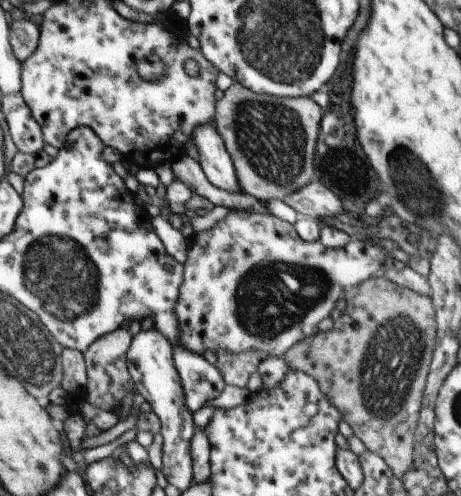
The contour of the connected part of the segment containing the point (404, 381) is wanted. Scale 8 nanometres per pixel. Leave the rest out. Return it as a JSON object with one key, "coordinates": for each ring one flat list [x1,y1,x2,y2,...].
{"coordinates":[[369,277,344,294,345,308,333,321,328,331,319,331,313,337,303,338,281,357,289,369,303,371,318,383,319,390,339,414,341,420,367,448,378,454,383,462,401,479,413,460,413,440,421,395,431,362,431,350,435,346,435,318,429,295,417,294,401,288,390,279]]}

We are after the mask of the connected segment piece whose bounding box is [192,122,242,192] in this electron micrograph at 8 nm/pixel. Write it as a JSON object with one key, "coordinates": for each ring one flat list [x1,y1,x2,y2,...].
{"coordinates":[[207,122,207,126,199,126,195,129,192,140,197,148,198,164,205,178,225,192,241,191,234,162,230,154,227,154,225,143,214,127,214,123]]}

